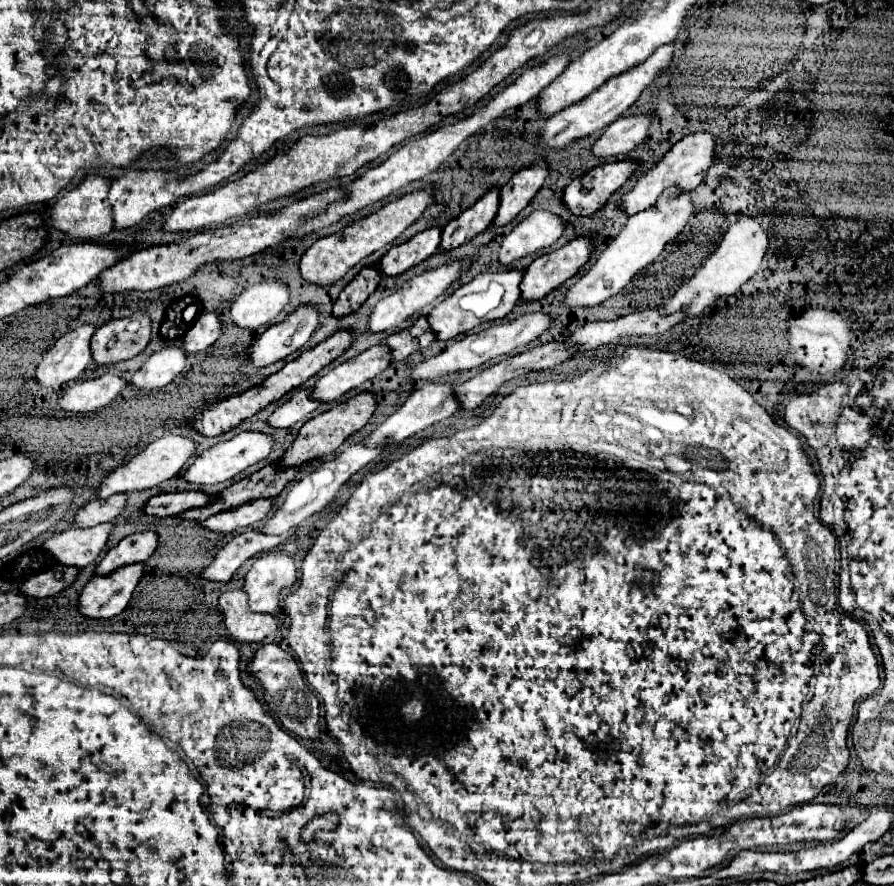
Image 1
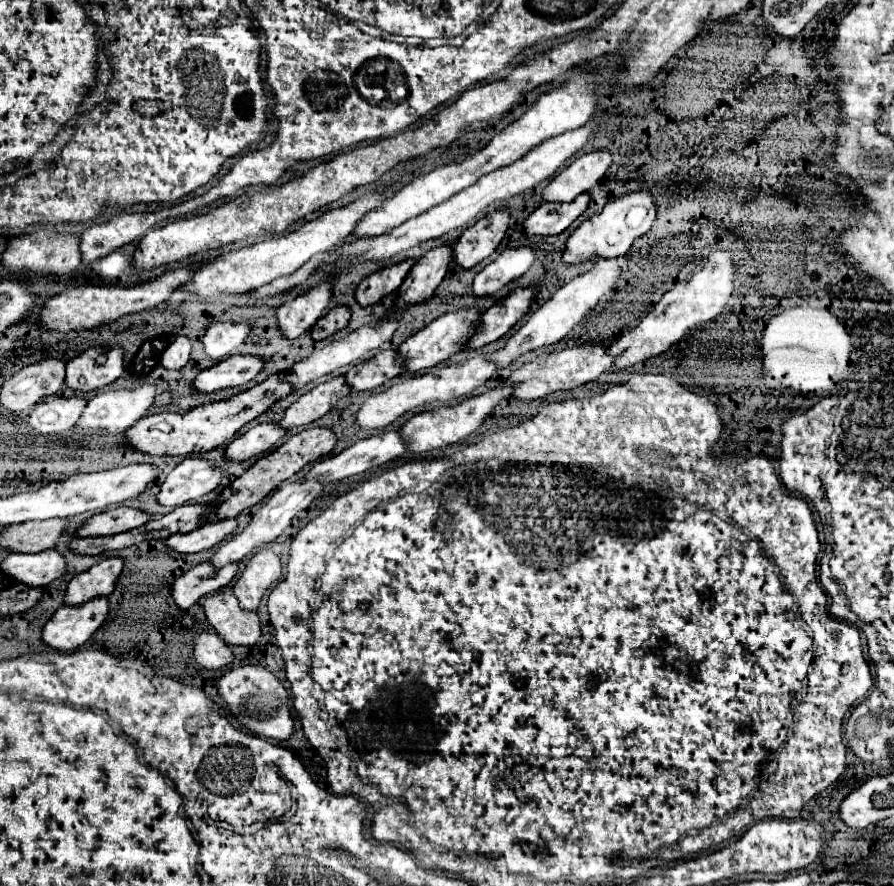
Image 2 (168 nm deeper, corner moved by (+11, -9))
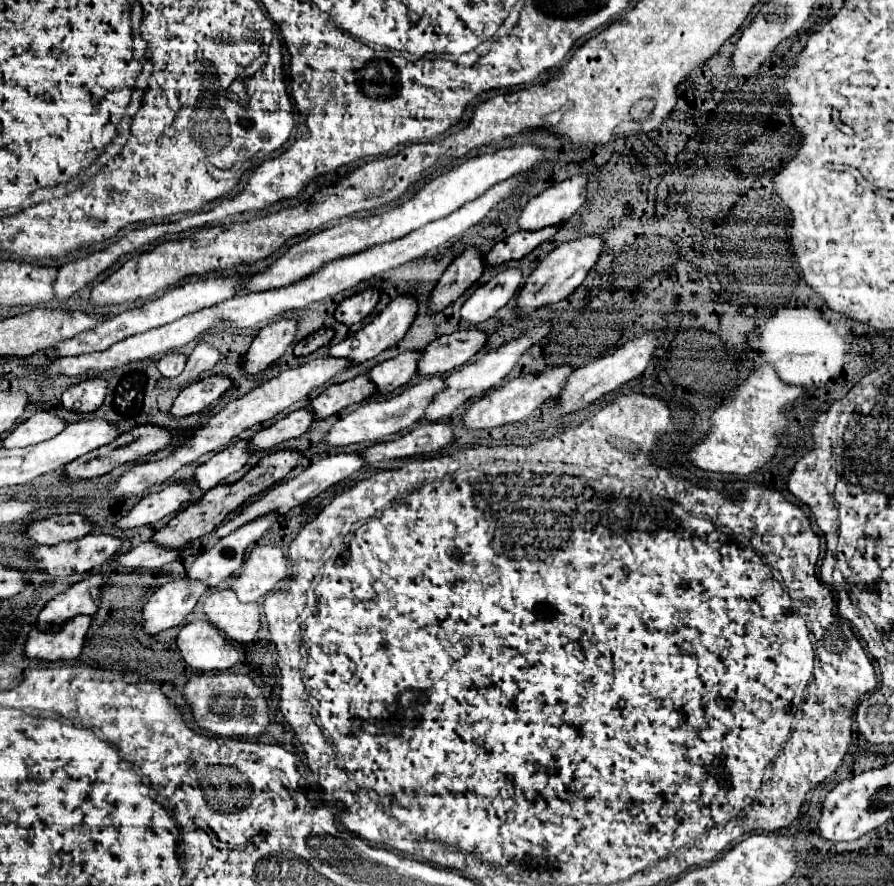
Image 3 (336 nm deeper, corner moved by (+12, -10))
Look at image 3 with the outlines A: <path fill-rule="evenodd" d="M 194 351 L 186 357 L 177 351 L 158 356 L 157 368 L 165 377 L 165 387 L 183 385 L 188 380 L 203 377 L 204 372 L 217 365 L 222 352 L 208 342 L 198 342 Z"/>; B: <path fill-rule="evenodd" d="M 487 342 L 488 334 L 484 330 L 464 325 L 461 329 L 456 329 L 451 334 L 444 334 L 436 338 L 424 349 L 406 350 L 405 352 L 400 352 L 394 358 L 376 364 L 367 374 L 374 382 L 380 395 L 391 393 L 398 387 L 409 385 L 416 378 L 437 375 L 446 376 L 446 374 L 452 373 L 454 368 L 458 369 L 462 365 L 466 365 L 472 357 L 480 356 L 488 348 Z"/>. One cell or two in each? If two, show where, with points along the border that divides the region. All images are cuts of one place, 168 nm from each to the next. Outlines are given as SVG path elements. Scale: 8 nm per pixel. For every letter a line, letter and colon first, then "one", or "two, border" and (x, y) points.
A: two, border (187, 358), (183, 370), (175, 378), (165, 379)
B: two, border (423, 349), (422, 356), (416, 365), (418, 377)

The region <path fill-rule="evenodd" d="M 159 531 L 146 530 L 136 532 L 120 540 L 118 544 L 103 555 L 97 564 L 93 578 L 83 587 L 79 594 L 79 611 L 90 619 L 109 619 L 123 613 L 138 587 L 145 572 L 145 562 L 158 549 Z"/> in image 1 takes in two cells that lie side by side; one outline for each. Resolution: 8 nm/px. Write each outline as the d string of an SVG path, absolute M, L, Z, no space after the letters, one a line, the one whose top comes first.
M159 531L136 532L120 540L103 555L97 564L95 575L108 575L110 572L130 564L145 563L158 549Z
M145 563L130 564L110 572L108 575L94 575L79 594L79 611L90 619L109 619L123 613L138 587L145 572Z

